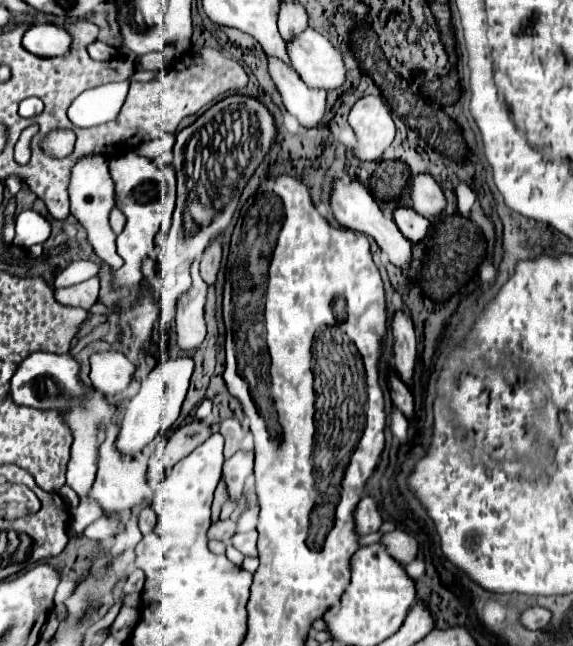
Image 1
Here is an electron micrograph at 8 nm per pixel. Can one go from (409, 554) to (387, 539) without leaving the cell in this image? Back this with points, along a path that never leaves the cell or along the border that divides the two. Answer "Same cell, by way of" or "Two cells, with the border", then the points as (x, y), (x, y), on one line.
Same cell, by way of (398, 543)

